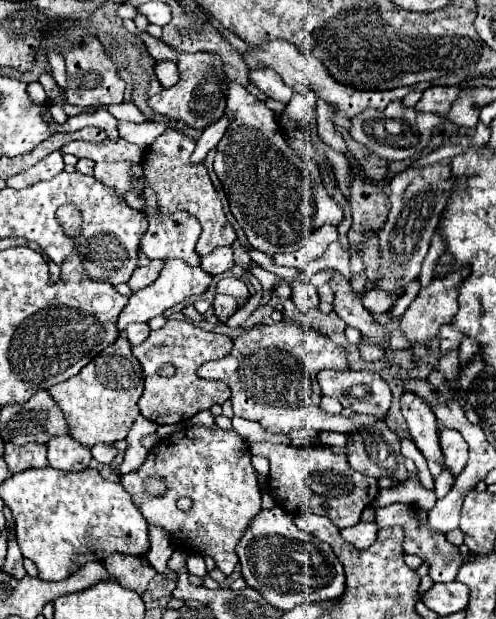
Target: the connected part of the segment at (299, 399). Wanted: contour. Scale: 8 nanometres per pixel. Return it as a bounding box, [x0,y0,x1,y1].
[198,322,372,434]

